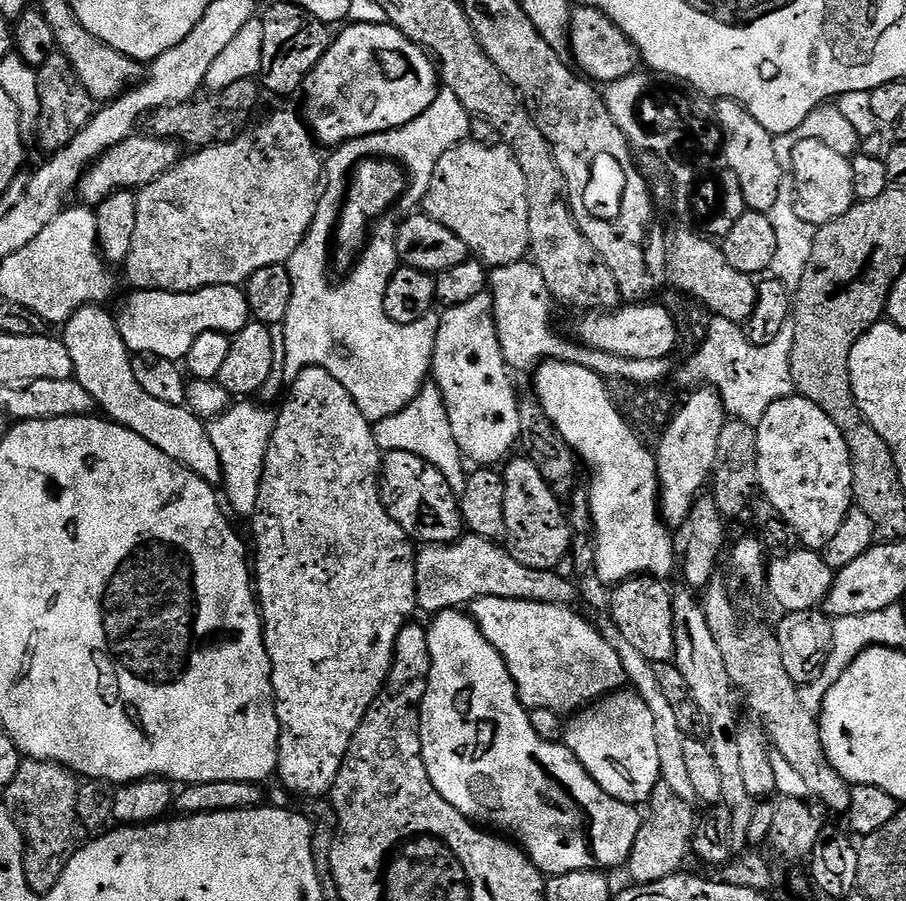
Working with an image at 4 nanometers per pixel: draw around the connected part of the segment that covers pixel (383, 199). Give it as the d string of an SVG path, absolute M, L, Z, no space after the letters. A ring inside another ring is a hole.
M364 160L356 165L350 177L350 187L340 206L340 217L336 220L334 233L334 264L343 270L355 265L359 255L368 243L370 225L383 217L388 207L395 205L403 196L406 187L404 169L395 160Z

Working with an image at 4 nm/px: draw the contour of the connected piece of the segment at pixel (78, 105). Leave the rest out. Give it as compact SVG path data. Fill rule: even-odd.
M56 51L50 54L50 59L41 68L36 69L38 74L38 102L40 103L40 120L36 124L34 133L35 139L40 139L40 144L45 148L45 153L57 152L60 148L65 148L70 141L92 121L94 113L97 111L97 101L92 99L92 95L82 86L74 66L65 58L63 52Z

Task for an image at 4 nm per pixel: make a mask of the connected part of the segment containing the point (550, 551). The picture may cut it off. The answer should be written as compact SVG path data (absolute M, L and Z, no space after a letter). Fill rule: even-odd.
M509 459L507 461L509 464L502 468L504 497L506 498L506 534L504 540L508 553L514 558L518 558L518 562L522 562L522 566L530 566L530 570L550 572L558 566L558 562L564 556L570 553L572 546L571 526L568 524L566 508L561 497L555 496L550 490L550 486L546 486L546 480L542 478L542 474L538 474L538 466L534 466L534 462L530 459L519 459Z

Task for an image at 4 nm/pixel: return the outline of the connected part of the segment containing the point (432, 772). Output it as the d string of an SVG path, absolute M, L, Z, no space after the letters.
M467 611L437 612L433 620L436 621L427 625L432 665L428 675L426 694L422 698L420 707L420 737L422 738L422 758L426 766L426 774L430 778L430 782L434 782L434 790L438 790L438 794L442 794L442 798L446 798L446 802L450 802L450 806L457 808L460 813L477 825L493 824L494 827L501 828L501 830L496 829L501 833L509 832L509 834L504 834L507 834L519 847L523 848L541 873L547 874L549 877L561 876L567 872L609 870L608 868L616 868L619 864L620 867L627 865L628 856L632 853L634 846L634 838L638 838L641 813L636 813L639 811L633 805L606 794L606 790L602 790L602 786L598 786L598 782L594 782L594 778L590 778L590 774L580 765L578 758L574 758L574 754L564 747L563 743L544 741L535 733L531 725L529 709L525 708L523 702L520 701L520 695L516 692L516 684L508 673L506 662L500 657L498 650L494 650L494 646L490 646L490 642L486 642L486 638L476 627Z

